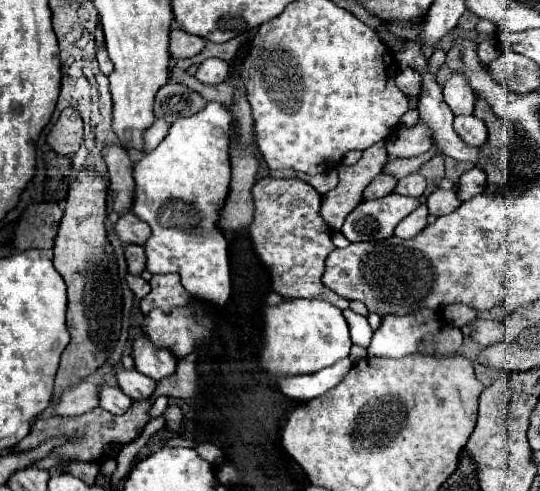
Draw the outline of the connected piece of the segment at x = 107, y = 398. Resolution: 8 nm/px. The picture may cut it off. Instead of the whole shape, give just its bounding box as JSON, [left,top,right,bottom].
[99,384,131,414]

